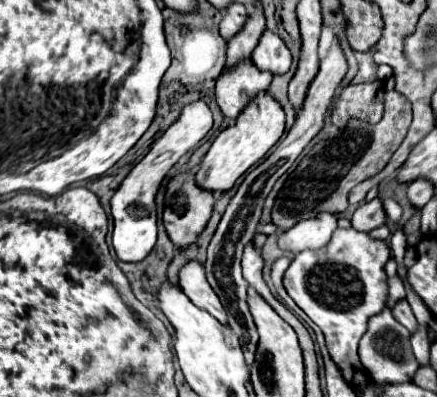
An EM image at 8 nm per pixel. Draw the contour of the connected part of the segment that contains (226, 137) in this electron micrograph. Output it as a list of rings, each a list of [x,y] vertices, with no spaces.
[[[260,92],[246,104],[244,112],[240,112],[240,118],[236,118],[234,124],[230,124],[226,130],[218,134],[218,138],[214,140],[214,144],[210,146],[208,154],[200,164],[196,182],[204,190],[226,192],[248,168],[252,168],[280,140],[282,134],[284,134],[284,110],[280,102],[276,102],[276,98],[270,96],[270,92]]]

